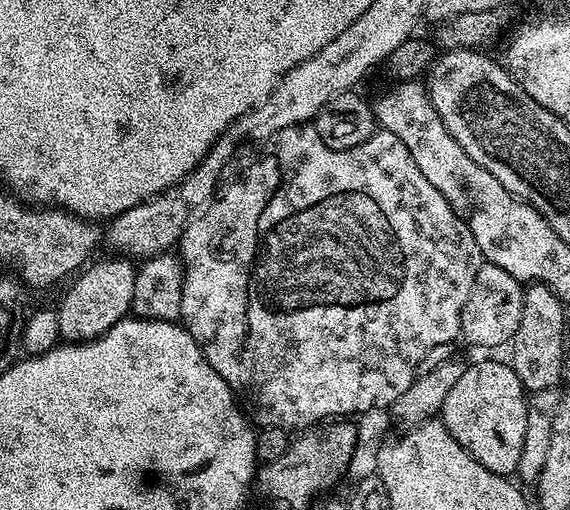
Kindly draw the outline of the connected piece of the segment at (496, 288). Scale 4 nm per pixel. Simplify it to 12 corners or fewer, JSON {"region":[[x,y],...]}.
{"region":[[481,262],[462,309],[462,339],[511,344],[524,287]]}

